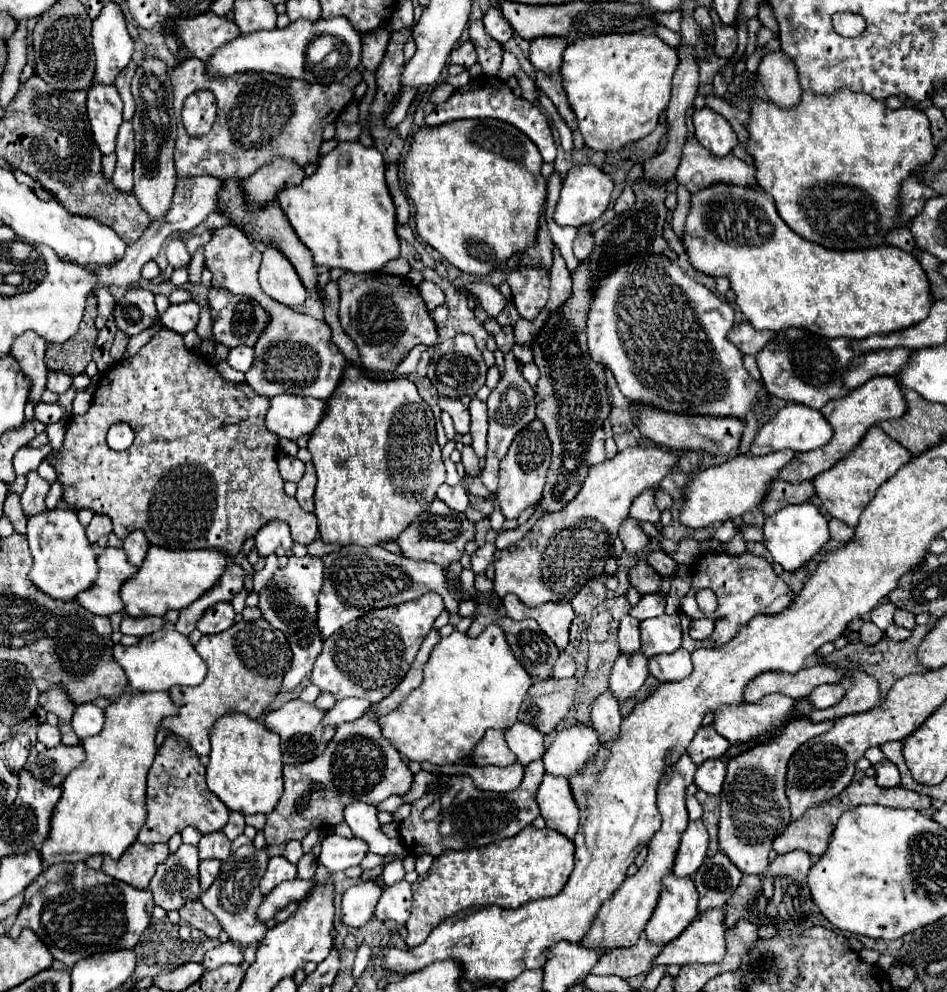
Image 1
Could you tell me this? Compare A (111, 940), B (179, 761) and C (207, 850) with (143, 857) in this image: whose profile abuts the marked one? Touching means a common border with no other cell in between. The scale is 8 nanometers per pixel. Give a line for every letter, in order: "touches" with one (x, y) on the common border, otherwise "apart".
A: touches (122, 881)
B: touches (150, 844)
C: apart

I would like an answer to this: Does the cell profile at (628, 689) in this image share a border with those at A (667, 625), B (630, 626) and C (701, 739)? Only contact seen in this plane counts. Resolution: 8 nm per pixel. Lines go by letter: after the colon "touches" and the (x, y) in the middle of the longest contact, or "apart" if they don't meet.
A: touches (644, 655)
B: touches (629, 654)
C: apart

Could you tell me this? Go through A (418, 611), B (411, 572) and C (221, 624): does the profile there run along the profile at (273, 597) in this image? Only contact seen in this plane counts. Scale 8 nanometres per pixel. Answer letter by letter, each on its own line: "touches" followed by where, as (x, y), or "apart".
A: touches (316, 658)
B: touches (316, 602)
C: apart

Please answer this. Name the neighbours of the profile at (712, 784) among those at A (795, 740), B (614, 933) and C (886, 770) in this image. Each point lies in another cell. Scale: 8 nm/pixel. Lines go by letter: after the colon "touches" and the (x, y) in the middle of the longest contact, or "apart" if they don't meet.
A: touches (725, 778)
B: touches (694, 773)
C: apart

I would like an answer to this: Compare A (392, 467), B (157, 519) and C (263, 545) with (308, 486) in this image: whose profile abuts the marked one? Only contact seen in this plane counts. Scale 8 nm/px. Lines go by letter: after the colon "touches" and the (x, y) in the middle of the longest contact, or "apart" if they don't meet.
A: touches (315, 484)
B: touches (302, 505)
C: apart

